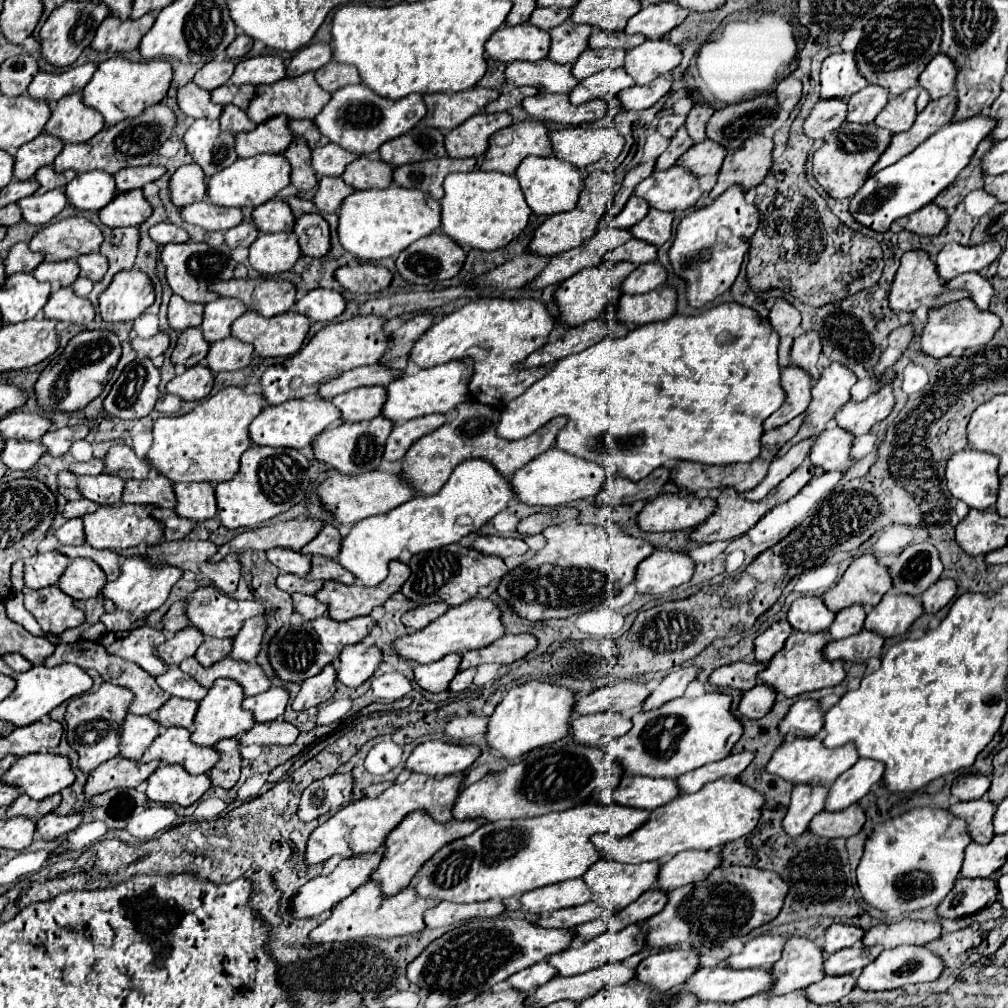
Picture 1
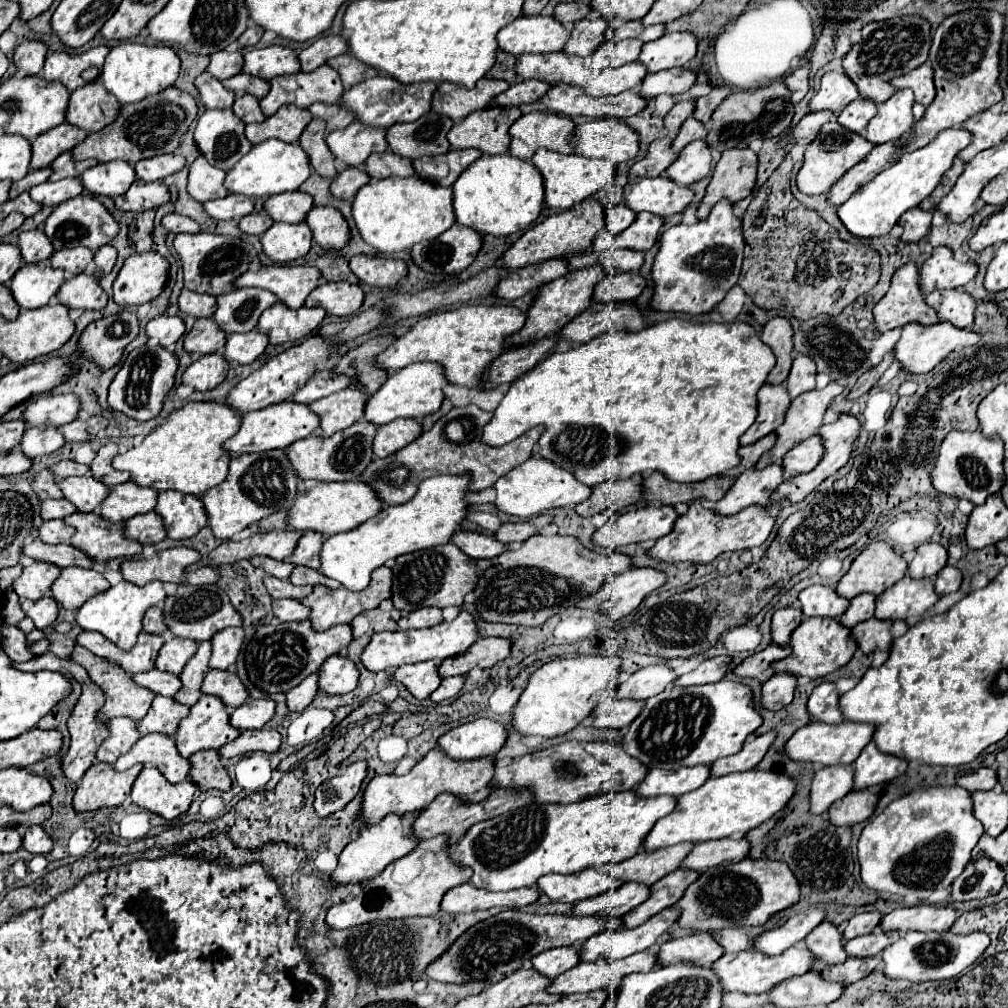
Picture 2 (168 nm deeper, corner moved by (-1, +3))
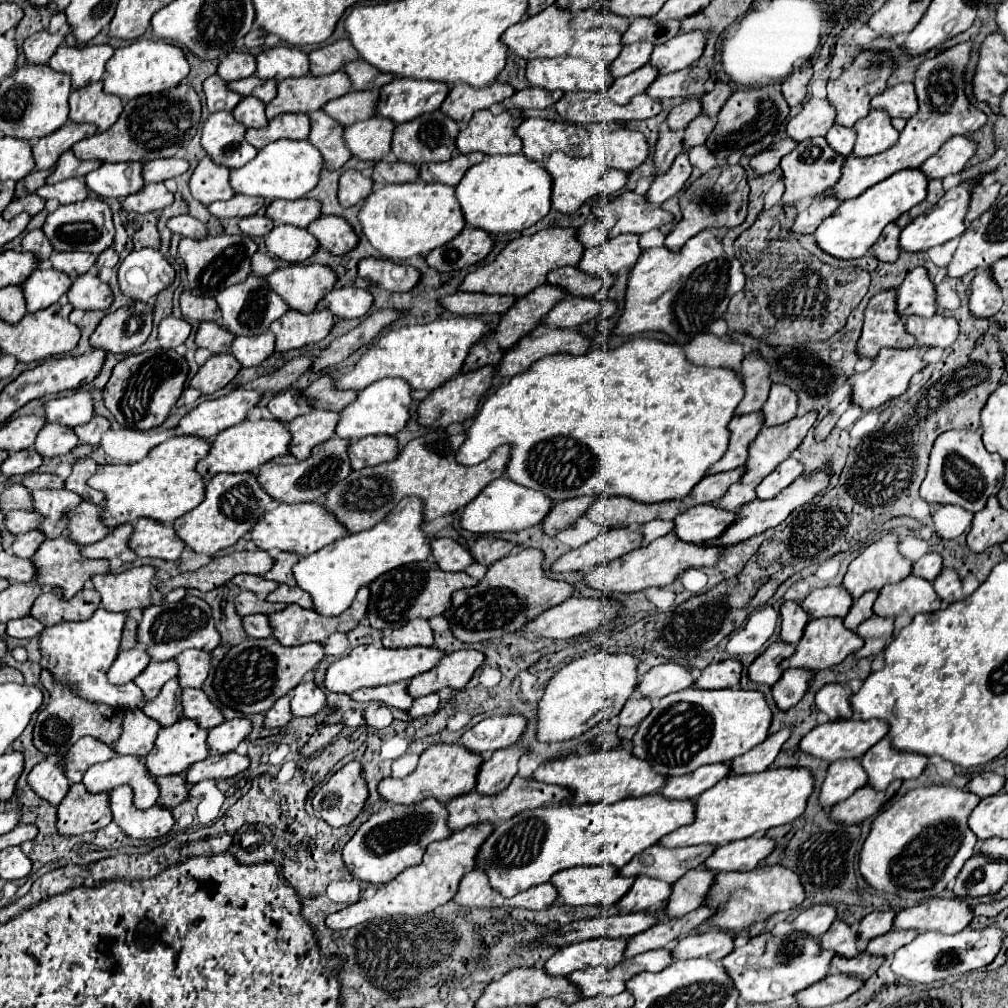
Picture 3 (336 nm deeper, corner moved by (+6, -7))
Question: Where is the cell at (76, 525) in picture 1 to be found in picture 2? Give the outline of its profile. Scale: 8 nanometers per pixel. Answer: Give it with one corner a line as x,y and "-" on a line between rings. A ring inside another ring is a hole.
61,519
43,521
43,525
39,527
39,539
41,539
43,543
49,543
49,545
67,543
71,535
73,535
73,529
67,527

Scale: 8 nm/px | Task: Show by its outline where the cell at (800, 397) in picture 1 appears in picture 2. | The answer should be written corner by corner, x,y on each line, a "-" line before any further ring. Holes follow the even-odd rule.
763,385
757,397
757,421
745,431
745,435
741,435
741,445
751,445
777,429
783,423
785,411
791,403
785,385

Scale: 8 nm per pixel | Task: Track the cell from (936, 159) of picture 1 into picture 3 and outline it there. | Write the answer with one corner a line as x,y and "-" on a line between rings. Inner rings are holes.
902,169
888,179
872,185
862,195
844,201
824,223
816,229
816,243
834,257
840,259
858,259
878,241
882,229
896,221
902,213
910,211
914,205
922,203
928,193
928,177
922,169

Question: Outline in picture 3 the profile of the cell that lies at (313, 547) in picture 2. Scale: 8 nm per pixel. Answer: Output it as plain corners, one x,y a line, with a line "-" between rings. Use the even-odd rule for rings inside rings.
278,551
278,553
274,553
274,567
264,577
278,581
278,583
286,583
286,585
296,585
292,567
298,561
300,561
300,557
292,551

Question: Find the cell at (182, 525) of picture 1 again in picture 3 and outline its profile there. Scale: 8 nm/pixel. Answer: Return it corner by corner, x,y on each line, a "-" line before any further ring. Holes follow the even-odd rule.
130,523
118,527
118,531
114,529
110,533
110,537
88,545
82,549
82,555
92,557
92,559
112,559
112,557
120,557
122,561
134,561
138,555
134,553
134,549
130,549
128,541
130,541
130,533
134,533
134,527

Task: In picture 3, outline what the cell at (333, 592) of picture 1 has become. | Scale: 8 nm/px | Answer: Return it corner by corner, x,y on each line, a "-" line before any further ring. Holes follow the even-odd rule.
362,587
358,591
354,603
350,605
350,611
344,611
342,615
336,615
336,617
324,617
324,615
316,613
314,609
302,609
300,605
288,605
286,609
270,615
270,625
274,627
274,637
278,637
278,641
282,645
304,645
304,643
310,643
310,641
324,641
334,631
354,629
360,623
360,619
366,615
368,599
370,599
370,589

